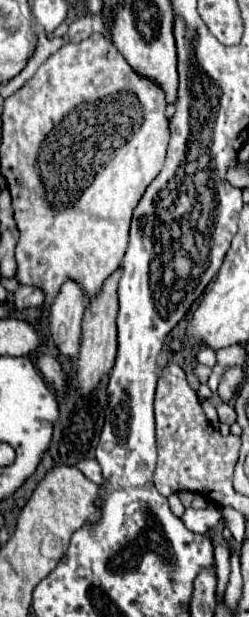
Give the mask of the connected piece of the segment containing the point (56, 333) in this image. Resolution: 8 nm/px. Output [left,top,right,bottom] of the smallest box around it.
[51,280,85,360]

